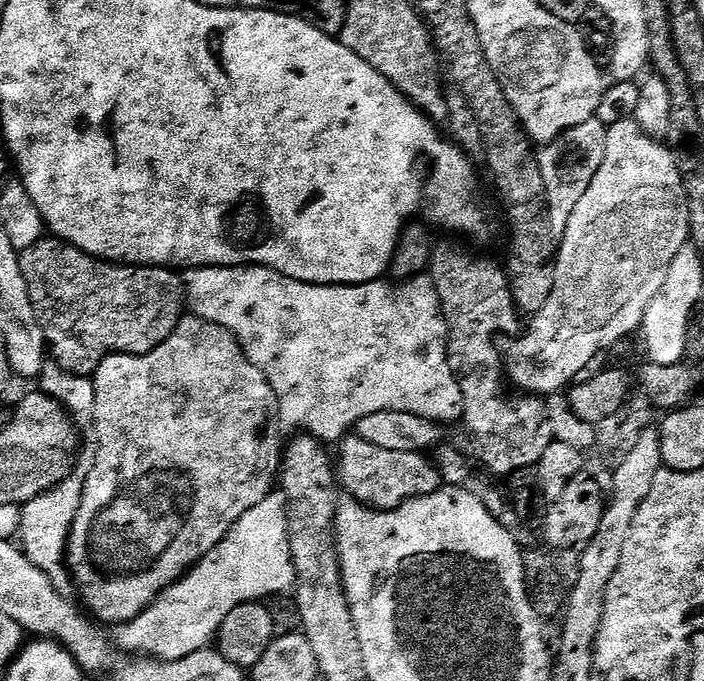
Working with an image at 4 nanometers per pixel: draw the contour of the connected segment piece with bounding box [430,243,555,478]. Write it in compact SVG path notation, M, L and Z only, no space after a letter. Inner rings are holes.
M437 243L430 275L448 327L448 364L460 383L464 399L462 424L472 435L477 458L489 468L487 471L493 477L508 478L523 468L535 469L542 454L546 454L546 446L555 440L555 434L541 397L531 394L504 396L504 351L522 332L522 316L512 301L507 271L492 260L471 256L452 244Z

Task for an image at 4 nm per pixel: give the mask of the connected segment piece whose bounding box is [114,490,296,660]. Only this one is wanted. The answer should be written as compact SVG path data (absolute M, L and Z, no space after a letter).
M274 490L254 510L246 510L236 525L196 565L184 573L172 587L167 588L142 614L115 629L114 644L121 653L150 656L157 660L186 658L198 650L209 647L216 639L216 632L226 622L226 614L239 604L263 601L277 594L284 594L296 583L296 571L292 565L292 551L288 541L288 497L283 491Z

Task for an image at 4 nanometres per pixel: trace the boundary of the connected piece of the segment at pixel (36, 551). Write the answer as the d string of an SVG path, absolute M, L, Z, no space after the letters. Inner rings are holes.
M73 471L72 475L66 477L59 486L26 502L20 509L18 540L24 555L30 562L38 565L65 594L71 593L74 588L74 581L66 567L66 553L68 535L72 533L72 523L80 505L80 495L84 493L84 477L83 471Z

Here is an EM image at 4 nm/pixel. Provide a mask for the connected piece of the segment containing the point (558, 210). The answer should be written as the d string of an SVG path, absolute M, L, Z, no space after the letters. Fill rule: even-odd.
M587 120L582 125L564 132L560 138L543 145L537 153L539 168L546 185L548 221L551 232L558 238L564 236L575 207L590 188L603 159L606 158L607 133L608 127L602 121Z

